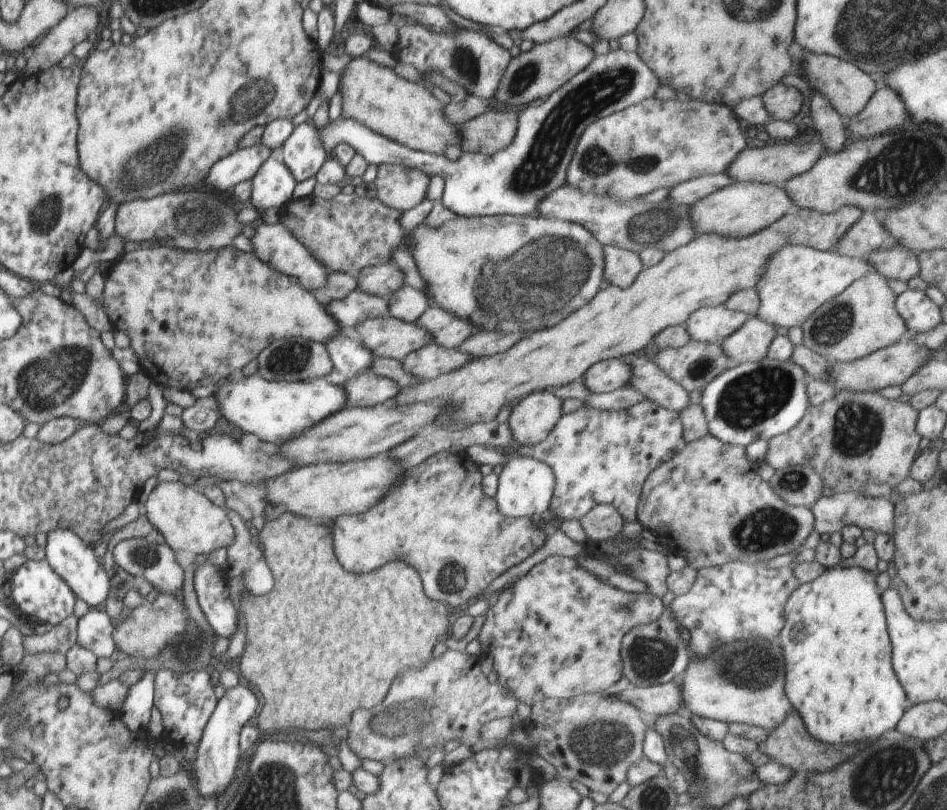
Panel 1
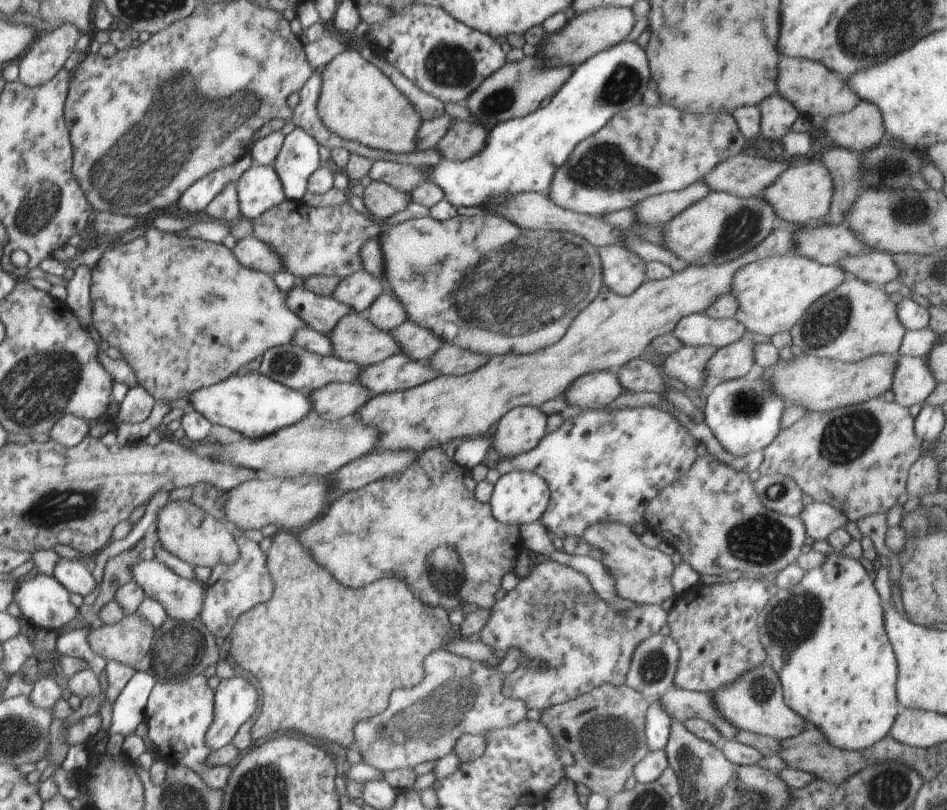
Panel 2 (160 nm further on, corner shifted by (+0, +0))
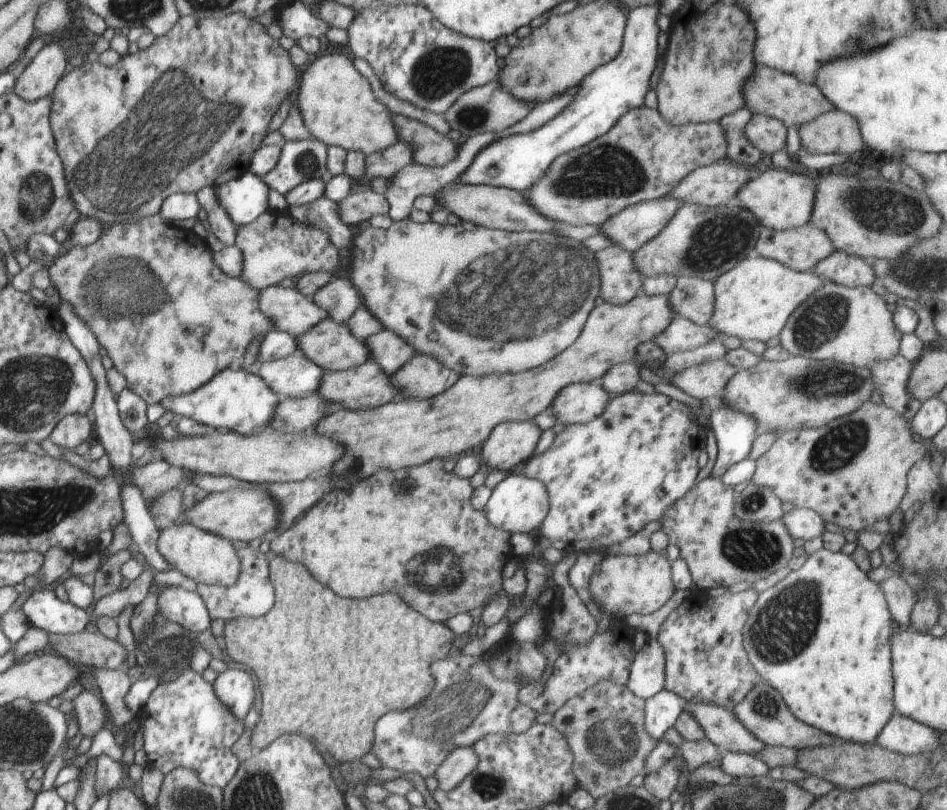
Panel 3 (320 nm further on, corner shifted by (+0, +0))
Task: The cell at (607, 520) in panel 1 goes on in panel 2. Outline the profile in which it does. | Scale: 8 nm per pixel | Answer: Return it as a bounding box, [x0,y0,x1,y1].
[583,522,675,605]

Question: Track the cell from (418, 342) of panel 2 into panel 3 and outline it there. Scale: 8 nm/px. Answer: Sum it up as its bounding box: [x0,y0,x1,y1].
[364,329,416,375]

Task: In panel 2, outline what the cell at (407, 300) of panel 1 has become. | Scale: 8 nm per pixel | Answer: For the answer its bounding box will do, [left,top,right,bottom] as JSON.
[368,292,408,331]

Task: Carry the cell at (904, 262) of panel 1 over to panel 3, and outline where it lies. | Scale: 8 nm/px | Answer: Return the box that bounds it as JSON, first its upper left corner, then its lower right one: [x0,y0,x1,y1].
[812,251,878,288]

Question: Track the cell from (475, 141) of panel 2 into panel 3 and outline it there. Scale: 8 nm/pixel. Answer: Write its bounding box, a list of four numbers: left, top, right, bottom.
[391,113,458,167]

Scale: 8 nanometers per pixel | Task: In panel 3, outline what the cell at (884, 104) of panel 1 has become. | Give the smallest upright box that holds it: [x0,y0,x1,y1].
[799,109,867,158]

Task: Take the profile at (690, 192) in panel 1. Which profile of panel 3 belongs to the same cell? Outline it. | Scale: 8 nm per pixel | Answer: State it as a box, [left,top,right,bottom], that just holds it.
[601,196,684,254]

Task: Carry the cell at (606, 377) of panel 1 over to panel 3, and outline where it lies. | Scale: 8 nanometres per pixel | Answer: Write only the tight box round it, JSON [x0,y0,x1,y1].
[552,382,611,425]

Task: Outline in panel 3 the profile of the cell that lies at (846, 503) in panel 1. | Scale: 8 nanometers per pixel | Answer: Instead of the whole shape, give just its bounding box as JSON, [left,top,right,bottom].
[781,508,828,541]

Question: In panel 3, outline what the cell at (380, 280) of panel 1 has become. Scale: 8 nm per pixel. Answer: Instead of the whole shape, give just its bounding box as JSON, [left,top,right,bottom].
[312,277,364,324]

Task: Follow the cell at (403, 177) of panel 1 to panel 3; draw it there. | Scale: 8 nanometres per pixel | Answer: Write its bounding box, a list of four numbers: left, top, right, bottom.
[338,188,389,226]

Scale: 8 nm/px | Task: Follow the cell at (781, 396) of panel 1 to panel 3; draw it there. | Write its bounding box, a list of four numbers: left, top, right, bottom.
[709,401,758,477]

